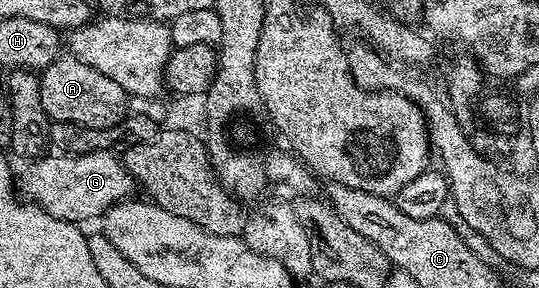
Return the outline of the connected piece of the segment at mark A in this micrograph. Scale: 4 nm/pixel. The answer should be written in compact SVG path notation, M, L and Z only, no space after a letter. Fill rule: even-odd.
M69 54L58 55L48 67L40 72L40 102L44 102L44 110L51 121L60 124L76 124L80 128L110 128L114 124L119 124L127 115L126 100L128 94L112 78L107 78L105 74L100 74L100 70L92 70L80 58Z

